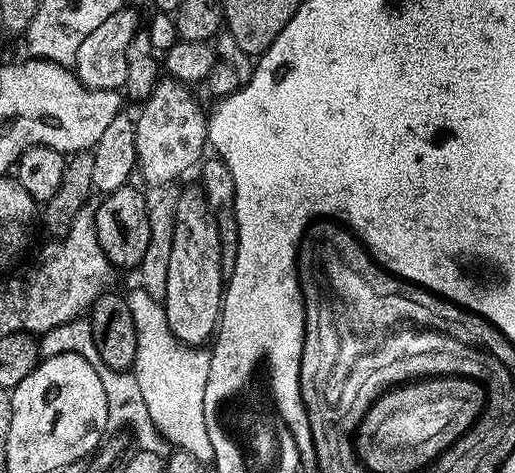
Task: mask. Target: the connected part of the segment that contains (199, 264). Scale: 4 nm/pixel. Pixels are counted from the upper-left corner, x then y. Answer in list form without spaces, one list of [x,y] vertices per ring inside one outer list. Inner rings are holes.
[[[202,192],[178,194],[173,252],[165,306],[169,330],[183,345],[203,347],[214,338],[221,320],[225,274],[221,267],[221,235]]]

